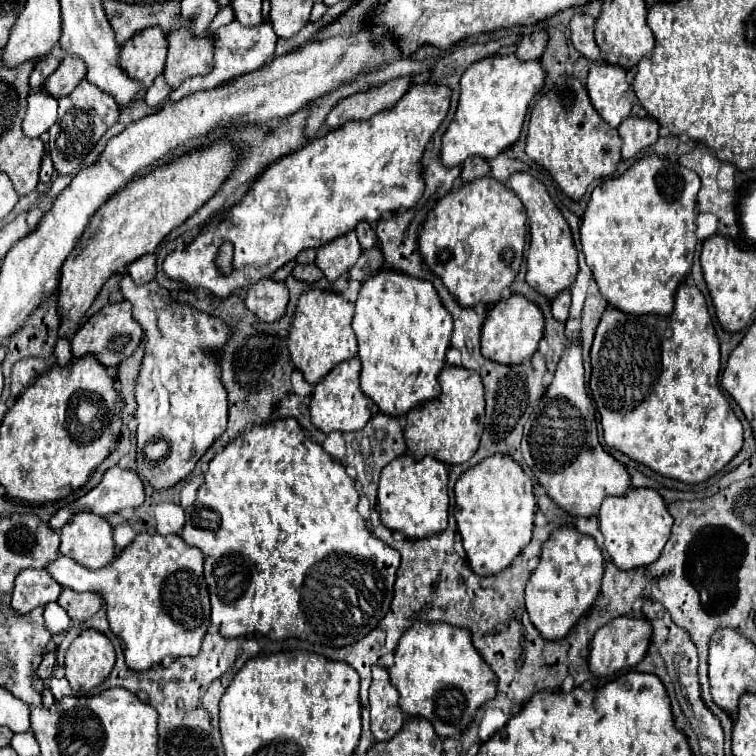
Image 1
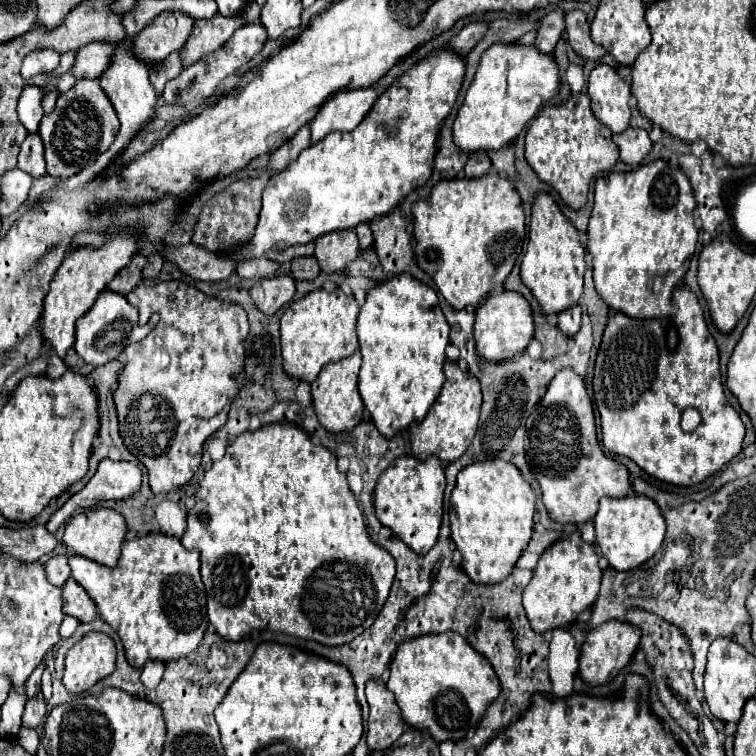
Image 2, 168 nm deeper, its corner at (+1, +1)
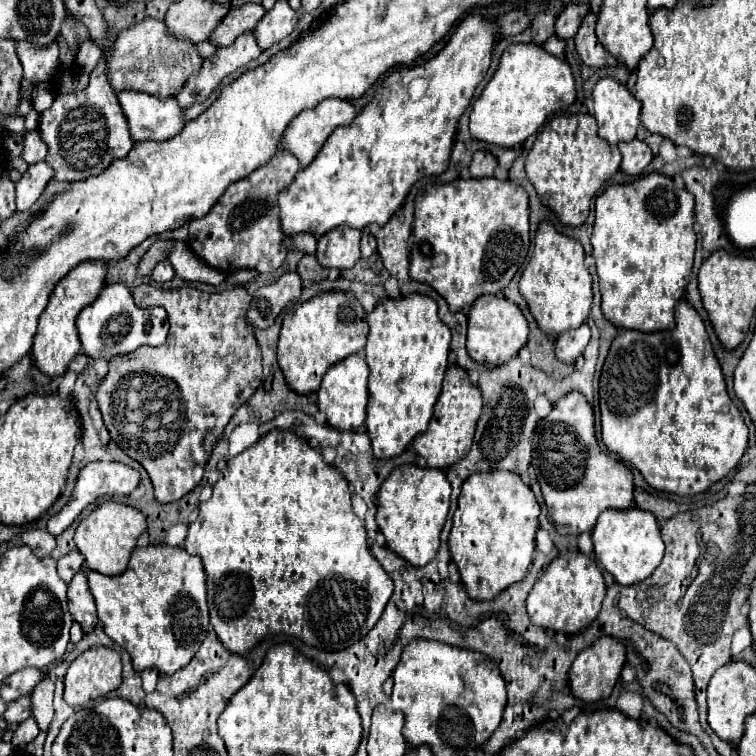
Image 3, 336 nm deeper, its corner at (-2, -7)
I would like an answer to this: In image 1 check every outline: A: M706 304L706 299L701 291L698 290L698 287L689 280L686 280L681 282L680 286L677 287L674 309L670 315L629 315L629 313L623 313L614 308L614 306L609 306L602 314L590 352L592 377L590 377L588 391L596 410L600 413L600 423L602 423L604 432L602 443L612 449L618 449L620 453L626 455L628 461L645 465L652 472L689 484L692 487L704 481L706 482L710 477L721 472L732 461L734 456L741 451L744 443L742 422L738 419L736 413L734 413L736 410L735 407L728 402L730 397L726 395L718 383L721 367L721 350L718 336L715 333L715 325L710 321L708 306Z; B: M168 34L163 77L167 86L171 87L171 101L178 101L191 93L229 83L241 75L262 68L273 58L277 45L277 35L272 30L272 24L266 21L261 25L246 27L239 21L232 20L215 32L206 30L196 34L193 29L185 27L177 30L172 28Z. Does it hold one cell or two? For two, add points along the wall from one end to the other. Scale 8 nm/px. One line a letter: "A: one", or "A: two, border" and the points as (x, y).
A: one
B: two, border (213, 32), (212, 67), (204, 75), (186, 78), (171, 90)

